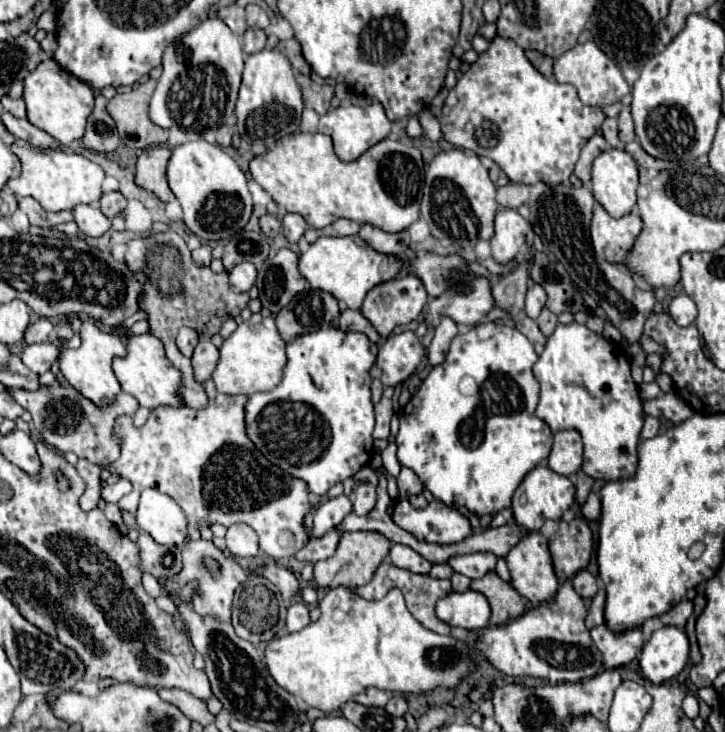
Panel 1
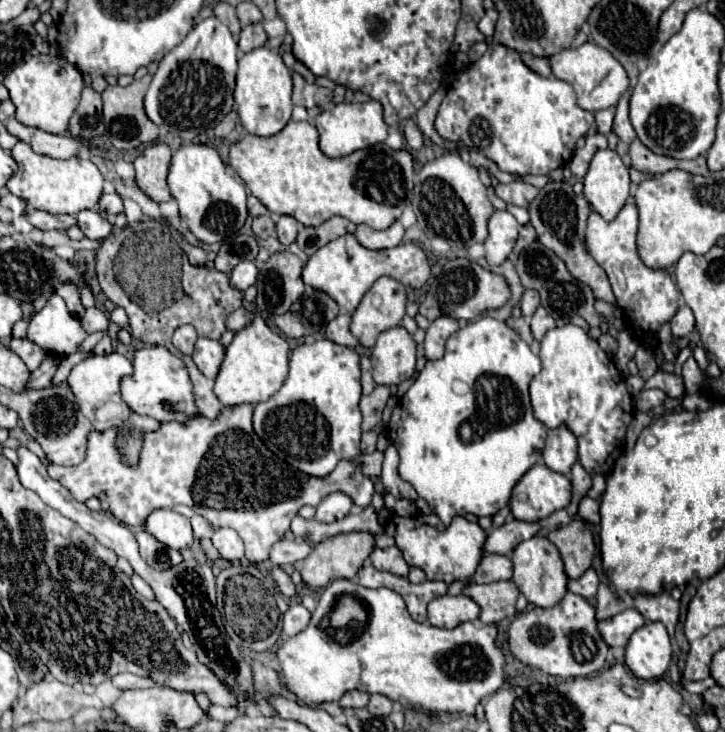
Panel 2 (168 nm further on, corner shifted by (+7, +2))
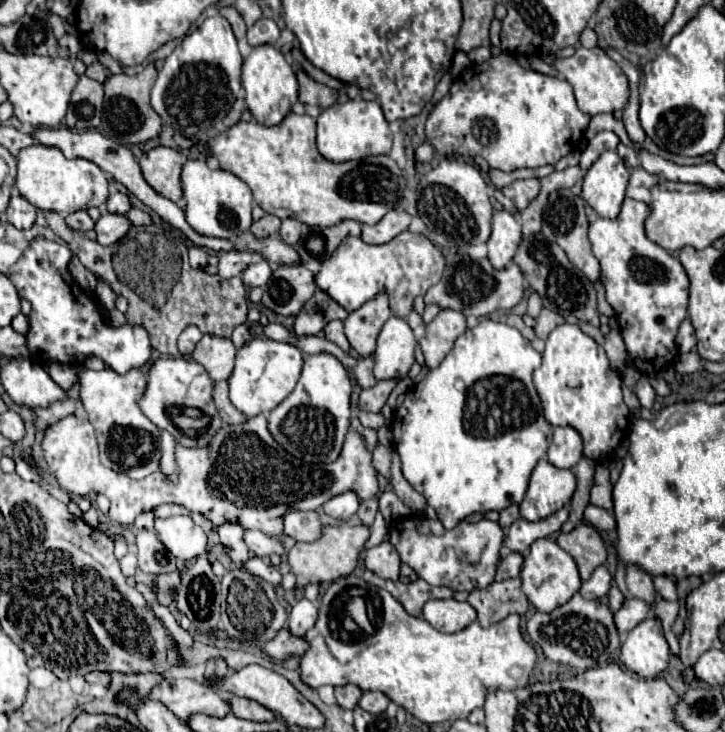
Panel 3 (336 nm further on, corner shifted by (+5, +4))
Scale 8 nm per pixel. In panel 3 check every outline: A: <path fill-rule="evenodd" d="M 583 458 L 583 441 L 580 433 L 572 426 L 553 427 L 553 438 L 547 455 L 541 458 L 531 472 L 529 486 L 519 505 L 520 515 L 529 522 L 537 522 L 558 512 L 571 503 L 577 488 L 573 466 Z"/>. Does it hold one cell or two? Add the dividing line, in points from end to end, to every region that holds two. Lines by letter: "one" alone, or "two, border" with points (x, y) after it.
A: two, border (546, 456), (557, 467), (569, 468), (571, 470)

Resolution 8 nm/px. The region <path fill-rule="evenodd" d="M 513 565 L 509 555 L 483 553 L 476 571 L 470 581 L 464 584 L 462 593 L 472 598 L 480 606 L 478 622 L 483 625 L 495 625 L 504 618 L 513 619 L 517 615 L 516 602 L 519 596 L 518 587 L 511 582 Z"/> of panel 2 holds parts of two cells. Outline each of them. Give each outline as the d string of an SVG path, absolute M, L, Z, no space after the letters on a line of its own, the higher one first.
M483 553L470 581L474 584L489 584L499 580L511 580L513 565L509 555Z
M511 580L489 584L474 584L469 581L464 584L462 593L480 606L480 624L495 625L504 618L513 619L517 615L516 599L519 591Z

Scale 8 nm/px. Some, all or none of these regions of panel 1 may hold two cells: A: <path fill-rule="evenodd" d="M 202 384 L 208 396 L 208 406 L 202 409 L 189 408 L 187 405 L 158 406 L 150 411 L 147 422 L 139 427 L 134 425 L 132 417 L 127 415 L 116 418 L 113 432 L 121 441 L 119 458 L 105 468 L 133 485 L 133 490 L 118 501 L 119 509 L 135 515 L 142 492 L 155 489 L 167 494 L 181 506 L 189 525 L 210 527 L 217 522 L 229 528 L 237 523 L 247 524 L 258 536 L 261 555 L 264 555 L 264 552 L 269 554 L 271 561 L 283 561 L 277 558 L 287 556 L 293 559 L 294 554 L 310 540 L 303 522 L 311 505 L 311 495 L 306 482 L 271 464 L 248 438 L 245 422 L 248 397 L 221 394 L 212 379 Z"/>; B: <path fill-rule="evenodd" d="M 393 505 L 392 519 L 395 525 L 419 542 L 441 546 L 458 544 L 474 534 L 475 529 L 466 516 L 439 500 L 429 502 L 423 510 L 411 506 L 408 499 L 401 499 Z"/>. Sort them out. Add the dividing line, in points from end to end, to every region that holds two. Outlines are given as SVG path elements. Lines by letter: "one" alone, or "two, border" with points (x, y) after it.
A: one
B: one

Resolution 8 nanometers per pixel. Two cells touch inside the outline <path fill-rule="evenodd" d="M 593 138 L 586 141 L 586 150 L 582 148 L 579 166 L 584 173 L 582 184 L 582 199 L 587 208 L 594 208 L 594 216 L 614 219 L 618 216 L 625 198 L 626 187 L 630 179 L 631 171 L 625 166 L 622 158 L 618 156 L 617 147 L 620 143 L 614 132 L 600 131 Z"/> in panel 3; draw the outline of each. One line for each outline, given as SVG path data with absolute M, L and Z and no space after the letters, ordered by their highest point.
M600 131L597 132L593 138L586 141L586 150L582 148L581 157L579 160L579 166L583 173L586 173L588 169L594 165L594 162L598 160L600 154L605 153L606 150L617 151L617 147L620 143L618 136L614 132L610 131Z
M606 150L600 154L600 157L590 169L583 175L582 199L585 200L587 208L594 208L594 216L614 219L618 216L625 198L626 187L630 179L631 171L625 166L622 158L618 156L617 151Z

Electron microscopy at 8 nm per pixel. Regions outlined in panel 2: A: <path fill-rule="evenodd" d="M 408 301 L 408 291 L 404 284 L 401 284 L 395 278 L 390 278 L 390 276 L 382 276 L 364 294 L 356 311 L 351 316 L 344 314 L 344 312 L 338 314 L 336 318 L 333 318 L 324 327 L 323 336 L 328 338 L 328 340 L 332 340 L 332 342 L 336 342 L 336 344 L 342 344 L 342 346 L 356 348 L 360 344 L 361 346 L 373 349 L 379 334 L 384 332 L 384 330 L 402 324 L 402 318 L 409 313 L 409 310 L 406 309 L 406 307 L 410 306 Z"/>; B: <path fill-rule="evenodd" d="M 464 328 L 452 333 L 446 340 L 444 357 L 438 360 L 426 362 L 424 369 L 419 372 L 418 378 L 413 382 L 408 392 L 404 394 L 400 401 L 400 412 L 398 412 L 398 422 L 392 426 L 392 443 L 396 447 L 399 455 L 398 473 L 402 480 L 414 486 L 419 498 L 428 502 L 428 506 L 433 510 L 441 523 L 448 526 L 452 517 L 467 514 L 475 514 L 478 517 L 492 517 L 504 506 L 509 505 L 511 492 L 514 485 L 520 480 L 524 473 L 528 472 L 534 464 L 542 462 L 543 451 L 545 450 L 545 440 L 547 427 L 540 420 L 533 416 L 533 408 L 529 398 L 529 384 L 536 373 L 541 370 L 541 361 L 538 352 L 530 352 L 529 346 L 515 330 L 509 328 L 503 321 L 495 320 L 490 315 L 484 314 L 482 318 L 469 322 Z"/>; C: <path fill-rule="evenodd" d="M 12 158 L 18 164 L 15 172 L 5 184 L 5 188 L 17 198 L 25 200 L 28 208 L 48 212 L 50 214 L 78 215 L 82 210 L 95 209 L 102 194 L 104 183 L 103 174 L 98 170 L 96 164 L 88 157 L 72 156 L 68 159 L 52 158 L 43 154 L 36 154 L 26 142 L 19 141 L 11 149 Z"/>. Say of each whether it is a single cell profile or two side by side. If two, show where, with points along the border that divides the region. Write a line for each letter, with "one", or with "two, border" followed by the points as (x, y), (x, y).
A: two, border (351, 316), (349, 328), (360, 343)
B: one
C: one

